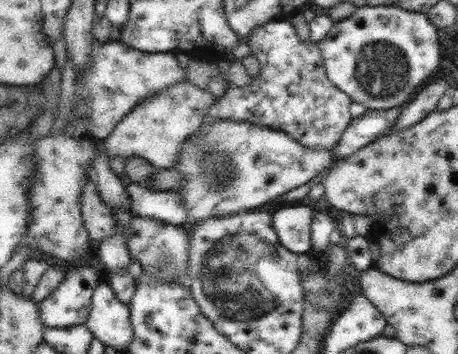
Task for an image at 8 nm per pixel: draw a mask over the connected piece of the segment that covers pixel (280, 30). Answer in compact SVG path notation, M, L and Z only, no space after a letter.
M281 18L271 19L255 28L255 31L252 31L244 41L250 46L251 54L255 54L260 62L259 75L251 76L251 83L244 88L237 88L230 84L225 95L216 98L215 103L211 105L197 132L204 131L211 123L229 119L286 132L307 148L330 148L338 144L352 119L349 113L352 101L329 80L318 45L310 40L301 41L292 22Z

